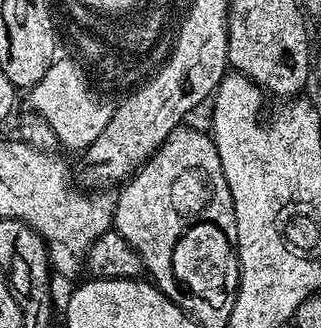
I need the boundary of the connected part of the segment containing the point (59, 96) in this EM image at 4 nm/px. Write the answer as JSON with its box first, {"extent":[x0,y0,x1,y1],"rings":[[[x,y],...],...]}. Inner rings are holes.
{"extent":[29,57,115,152],"rings":[[[56,57],[49,72],[41,76],[37,85],[30,87],[29,94],[31,106],[35,109],[32,111],[45,119],[53,132],[57,132],[60,143],[71,150],[83,152],[93,144],[93,140],[97,140],[97,136],[101,136],[101,132],[105,132],[105,124],[109,124],[115,106],[107,98],[99,99],[99,94],[91,87],[86,72],[78,66],[80,63],[72,58]]]}

